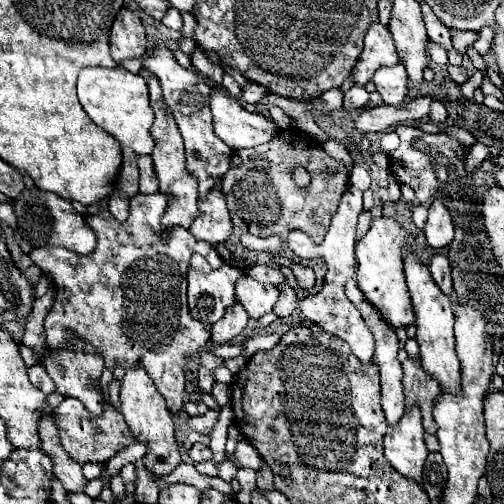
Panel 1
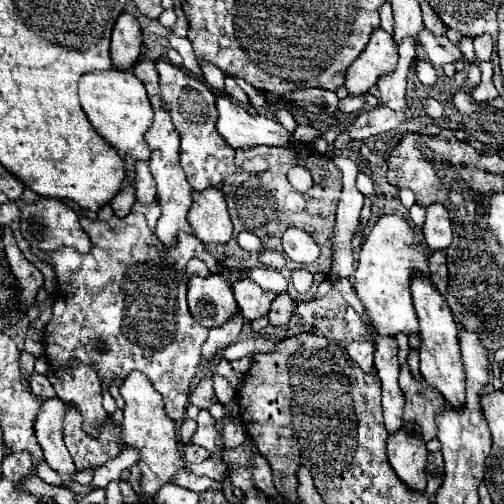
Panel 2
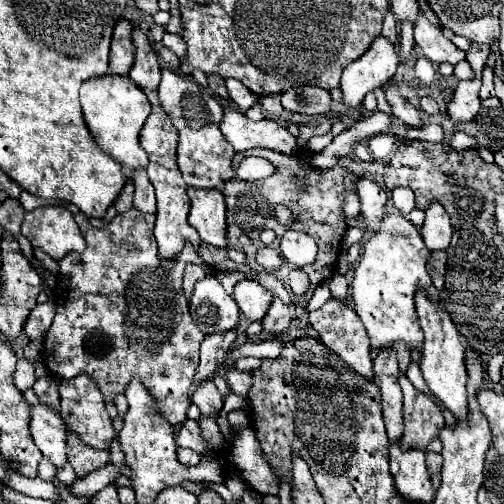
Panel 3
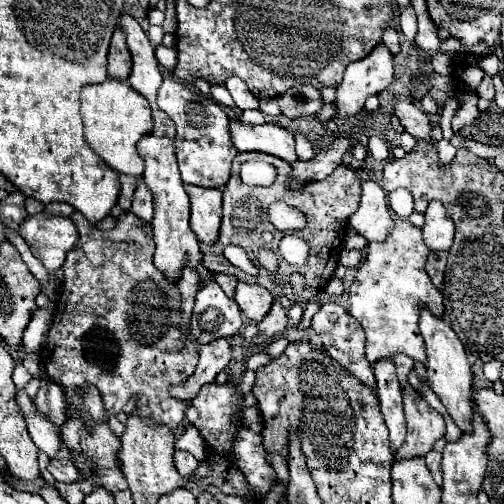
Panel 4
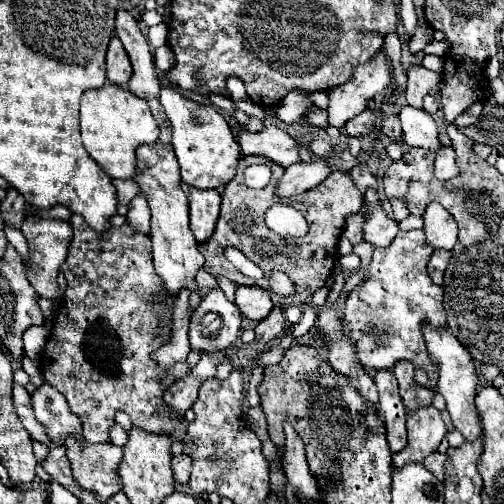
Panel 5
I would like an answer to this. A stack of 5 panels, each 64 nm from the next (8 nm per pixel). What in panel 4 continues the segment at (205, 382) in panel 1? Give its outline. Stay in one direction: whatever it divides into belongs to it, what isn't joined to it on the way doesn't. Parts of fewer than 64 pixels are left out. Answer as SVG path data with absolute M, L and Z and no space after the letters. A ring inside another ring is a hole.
M234 382L228 384L204 384L196 398L192 400L192 406L200 412L200 418L194 422L194 426L200 430L202 438L206 440L210 450L206 453L206 459L212 464L212 474L206 478L192 478L198 486L216 486L224 494L238 494L242 498L260 500L268 494L268 490L276 484L276 472L266 460L266 452L262 446L260 435L249 428L236 428L230 420L230 416L240 408L238 392L234 388Z

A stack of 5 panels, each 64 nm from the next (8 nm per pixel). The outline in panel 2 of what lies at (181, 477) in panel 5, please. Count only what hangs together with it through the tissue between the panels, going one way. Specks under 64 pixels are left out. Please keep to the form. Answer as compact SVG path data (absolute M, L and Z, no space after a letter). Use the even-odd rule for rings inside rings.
M186 446L184 448L184 458L188 460L188 462L202 462L202 460L206 460L210 456L210 452L206 450L206 448L202 448L202 446Z

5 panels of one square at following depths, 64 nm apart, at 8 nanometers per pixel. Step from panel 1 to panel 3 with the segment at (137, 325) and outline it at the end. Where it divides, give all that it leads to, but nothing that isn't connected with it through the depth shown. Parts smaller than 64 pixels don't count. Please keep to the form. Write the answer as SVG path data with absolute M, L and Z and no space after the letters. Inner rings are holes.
M130 208L124 214L116 214L114 220L104 224L102 228L90 226L88 218L82 212L74 214L74 220L78 222L88 246L84 252L68 252L58 262L60 280L56 316L44 336L42 352L46 368L66 380L82 372L90 374L106 400L114 400L116 394L124 392L132 376L140 376L144 386L158 400L156 408L160 410L160 414L172 426L180 426L186 420L186 410L190 406L190 386L198 368L198 348L204 340L204 334L190 318L188 302L184 300L182 290L182 274L188 262L204 266L204 270L208 270L210 274L216 270L200 258L196 246L192 244L184 244L182 252L172 260L160 260L156 240L152 236L156 214L142 214L140 210Z

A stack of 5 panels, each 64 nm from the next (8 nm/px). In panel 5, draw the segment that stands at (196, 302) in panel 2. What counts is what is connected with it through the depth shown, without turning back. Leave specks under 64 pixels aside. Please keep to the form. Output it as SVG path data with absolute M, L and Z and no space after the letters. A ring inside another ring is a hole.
M216 286L198 304L190 320L192 350L226 350L238 338L242 314Z

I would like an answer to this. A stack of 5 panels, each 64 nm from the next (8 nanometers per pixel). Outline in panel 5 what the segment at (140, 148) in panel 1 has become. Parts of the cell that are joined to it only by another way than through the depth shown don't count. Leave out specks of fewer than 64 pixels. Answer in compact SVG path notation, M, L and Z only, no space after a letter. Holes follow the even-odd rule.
M106 82L102 88L86 90L80 100L80 132L88 154L106 170L112 178L136 176L136 148L140 144L152 144L158 138L158 124L150 114L148 104L138 96L132 96L126 88Z

